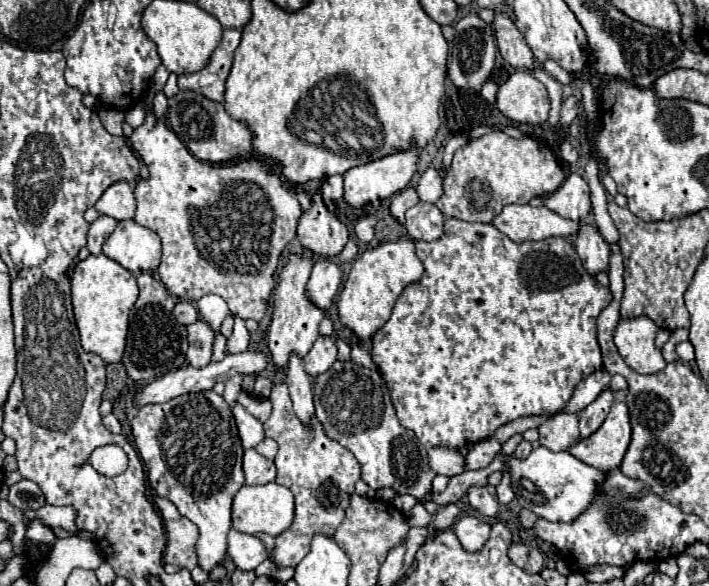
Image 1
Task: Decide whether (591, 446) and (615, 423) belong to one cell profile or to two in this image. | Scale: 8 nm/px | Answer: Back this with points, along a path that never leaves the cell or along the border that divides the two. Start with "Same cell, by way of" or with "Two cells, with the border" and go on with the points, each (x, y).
Same cell, by way of (608, 441)

